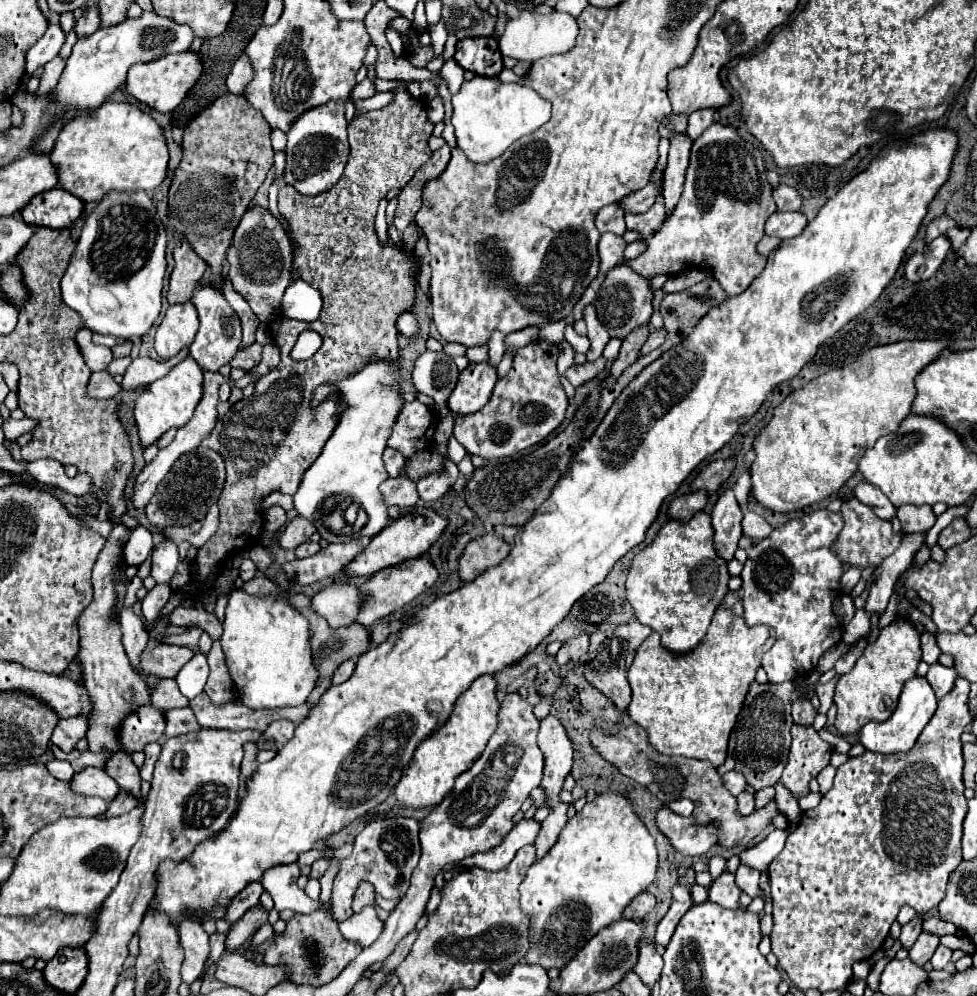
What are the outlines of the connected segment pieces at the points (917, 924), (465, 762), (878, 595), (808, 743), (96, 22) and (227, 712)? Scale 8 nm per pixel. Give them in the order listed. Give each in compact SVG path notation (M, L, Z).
M917 915L917 917L911 919L907 925L903 925L901 937L899 937L903 949L911 949L911 945L917 941L917 937L921 935L921 923L923 923L923 919Z
M493 675L477 677L471 687L455 701L453 713L449 715L445 725L419 743L409 767L403 769L403 777L395 785L395 799L403 807L411 809L439 805L439 801L443 801L443 797L451 793L455 777L467 771L485 751L485 745L497 727L497 709L499 703L495 699Z
M917 533L917 535L907 535L901 543L901 547L889 555L875 571L873 571L873 581L871 581L871 589L869 589L869 597L865 603L865 613L867 617L873 615L883 615L883 611L889 605L891 593L895 589L895 583L899 579L899 575L913 563L913 557L917 553L917 549L923 545L925 535Z
M793 725L791 751L781 783L799 799L809 793L809 781L829 765L831 745L825 743L811 725Z
M85 9L85 13L79 17L79 21L75 25L75 33L77 33L77 37L89 37L99 27L101 27L99 11L97 9Z
M199 693L195 699L191 699L191 709L195 711L195 717L201 727L231 729L231 731L255 729L259 733L263 733L263 729L267 729L271 721L289 719L293 723L301 723L309 713L307 705L283 707L283 709L273 709L273 711L255 711L255 709L245 707L243 703L215 705L207 693Z

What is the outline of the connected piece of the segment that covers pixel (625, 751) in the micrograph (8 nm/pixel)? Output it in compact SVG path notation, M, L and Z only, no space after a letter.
M631 725L627 729L621 729L617 735L603 735L603 731L595 729L591 731L591 743L595 749L609 761L613 763L623 775L631 777L633 781L645 785L659 801L661 799L693 799L697 803L697 821L699 823L717 823L717 845L725 849L733 847L747 847L763 829L771 827L773 817L779 815L775 799L769 801L763 809L755 809L751 815L743 817L737 811L735 797L723 787L723 781L717 773L717 769L709 761L695 761L695 759L685 759L685 757L667 757L657 753L649 741L647 733L639 725Z

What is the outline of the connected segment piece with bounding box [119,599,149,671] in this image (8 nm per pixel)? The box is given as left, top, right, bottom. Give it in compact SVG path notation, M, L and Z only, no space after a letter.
M137 599L131 607L125 607L119 615L121 631L123 631L123 647L131 661L131 665L139 671L139 655L145 649L149 641L149 633L143 625L143 611L141 611L141 599Z

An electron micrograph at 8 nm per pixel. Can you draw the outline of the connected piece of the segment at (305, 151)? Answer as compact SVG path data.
M327 103L319 105L319 109L307 109L295 125L287 131L287 167L285 167L285 183L293 185L303 195L319 195L343 177L343 169L349 157L349 141L347 141L347 119L343 103Z

